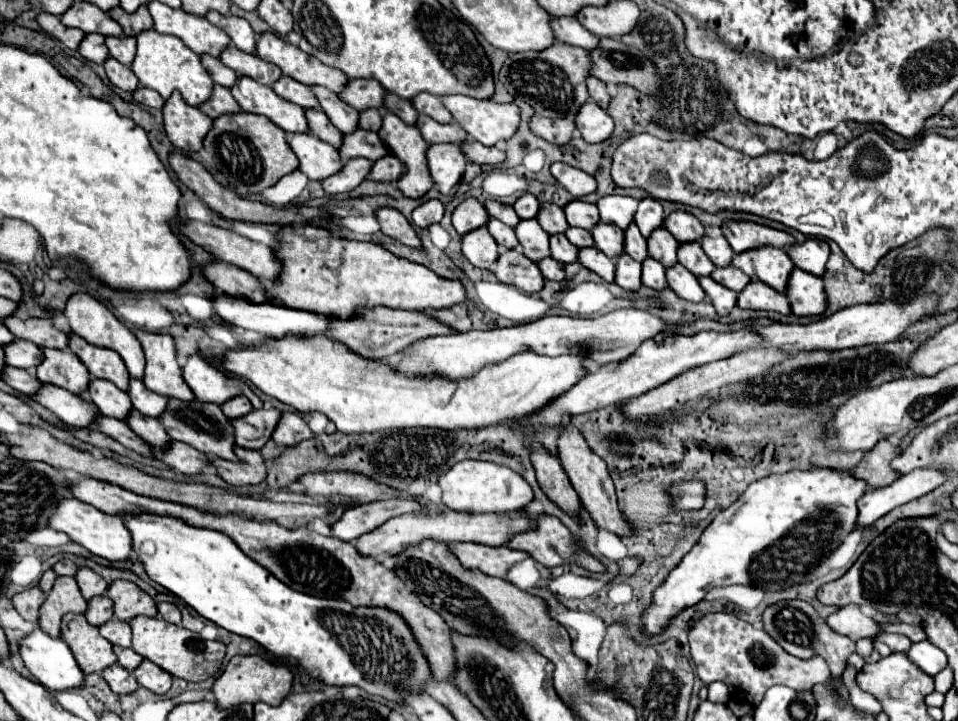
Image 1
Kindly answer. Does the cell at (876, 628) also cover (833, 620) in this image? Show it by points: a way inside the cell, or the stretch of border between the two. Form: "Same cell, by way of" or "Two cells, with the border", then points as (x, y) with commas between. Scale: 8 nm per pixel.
Same cell, by way of (855, 623)

